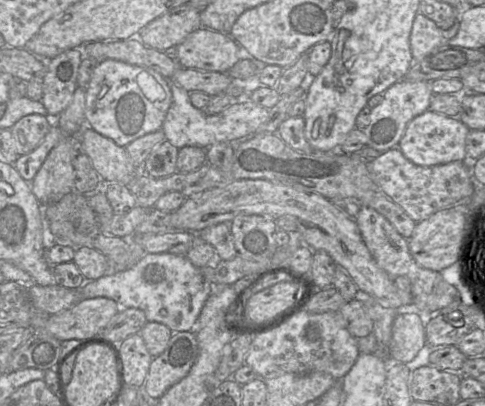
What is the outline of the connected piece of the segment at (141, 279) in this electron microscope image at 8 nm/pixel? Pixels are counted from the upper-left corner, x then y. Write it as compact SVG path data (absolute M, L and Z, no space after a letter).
M148 253L130 269L106 273L96 280L86 281L77 289L79 290L79 300L106 297L114 300L121 308L141 309L148 322L164 324L172 332L192 331L195 333L195 324L214 287L202 271L194 266L186 256L171 253Z

